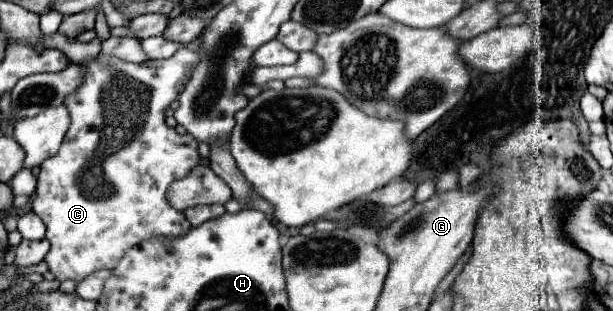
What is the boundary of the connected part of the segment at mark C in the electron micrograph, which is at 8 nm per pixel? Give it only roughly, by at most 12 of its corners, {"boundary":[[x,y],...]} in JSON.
{"boundary":[[84,60],[32,212],[78,284],[178,238],[200,164],[166,108],[198,64]]}

